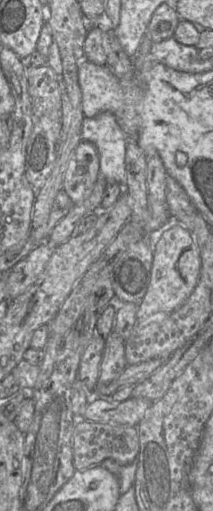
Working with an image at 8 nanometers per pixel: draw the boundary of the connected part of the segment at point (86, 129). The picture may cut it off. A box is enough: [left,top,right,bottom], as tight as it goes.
[82,112,127,185]

